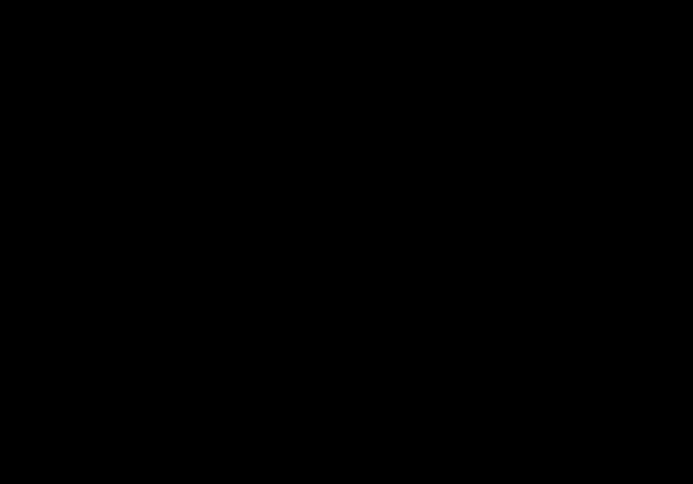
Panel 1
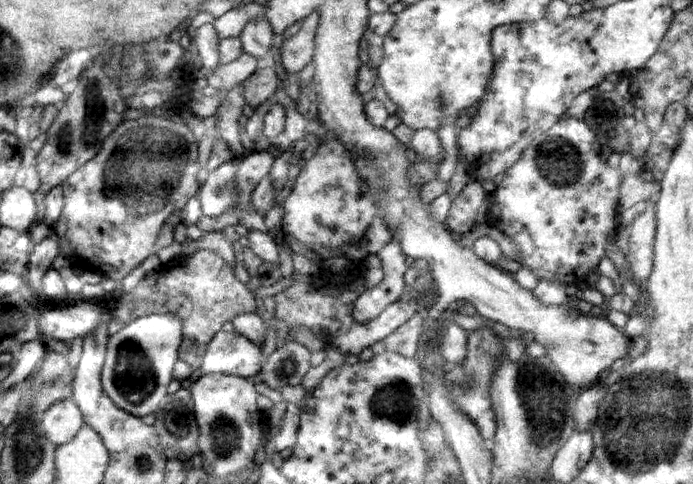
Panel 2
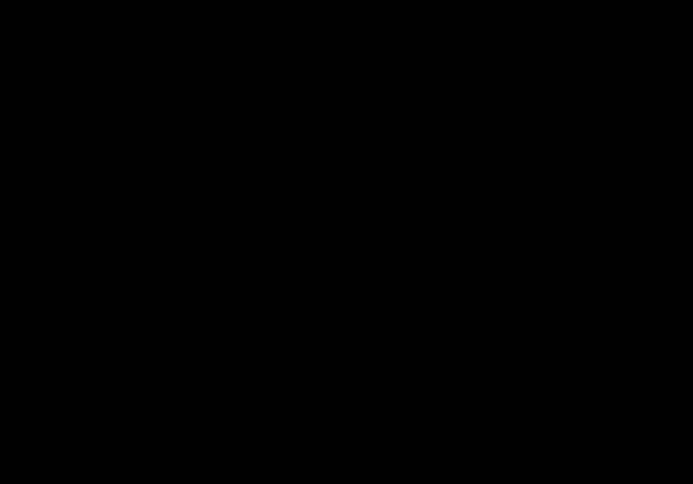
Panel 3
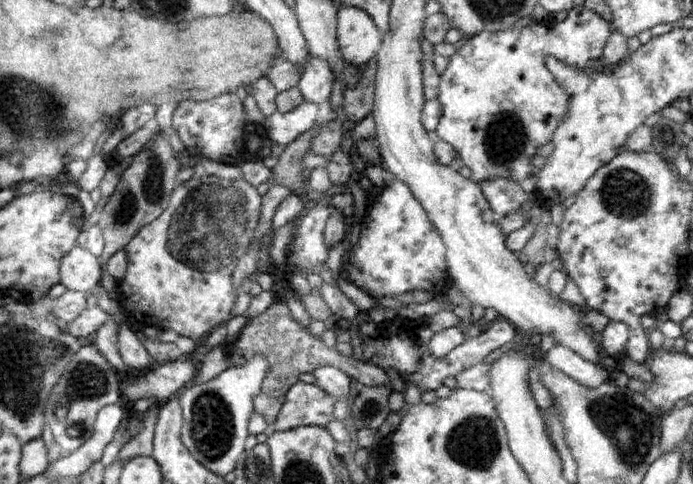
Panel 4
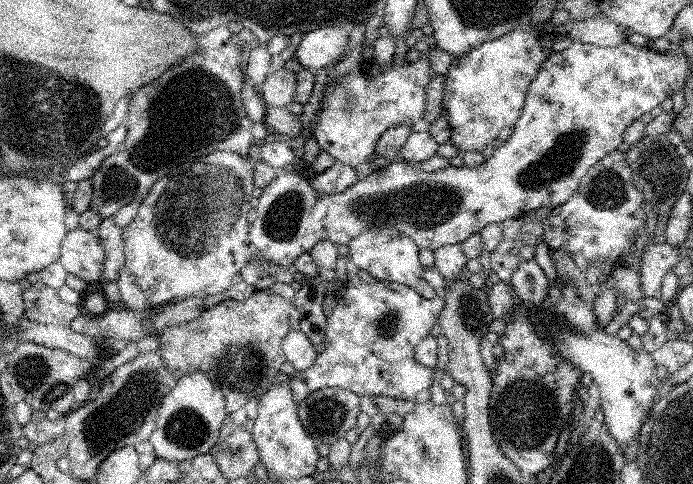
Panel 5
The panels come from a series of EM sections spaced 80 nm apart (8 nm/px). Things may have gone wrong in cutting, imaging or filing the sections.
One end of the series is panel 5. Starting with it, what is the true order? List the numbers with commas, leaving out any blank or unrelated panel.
5, 2, 4

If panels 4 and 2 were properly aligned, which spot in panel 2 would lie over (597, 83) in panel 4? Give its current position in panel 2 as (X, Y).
(535, 49)

